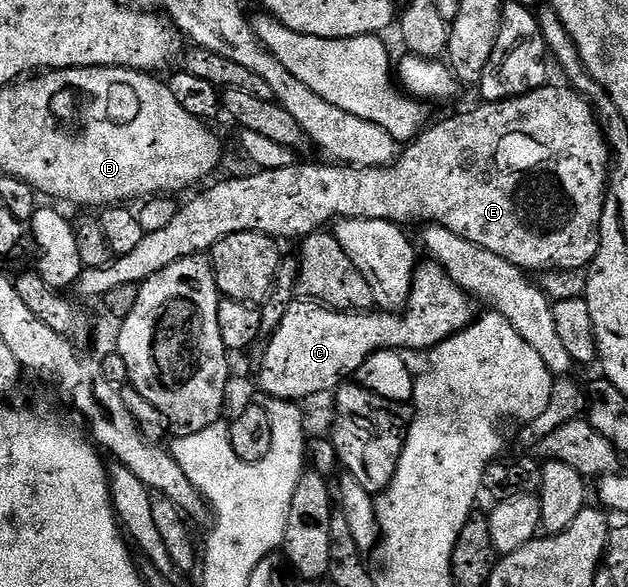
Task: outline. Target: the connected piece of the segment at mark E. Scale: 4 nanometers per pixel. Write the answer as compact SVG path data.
M547 85L527 95L521 95L515 99L505 99L499 103L483 102L482 107L475 111L466 111L463 115L454 115L443 123L431 122L415 139L405 144L404 150L395 158L394 162L385 167L351 167L349 165L330 165L334 167L321 167L318 163L295 162L293 167L284 169L272 169L271 171L255 170L255 175L242 175L239 179L226 179L223 183L214 183L207 191L199 193L195 199L190 199L186 204L175 210L172 221L163 227L155 226L153 231L143 234L140 245L132 249L132 253L124 253L111 258L110 262L100 268L85 268L79 274L78 280L72 284L73 290L78 290L86 299L94 299L109 295L112 289L120 289L120 285L141 285L148 277L160 273L168 265L172 265L178 259L189 259L199 253L209 252L215 244L220 242L225 235L232 233L244 233L245 231L258 231L261 235L268 235L275 240L282 239L301 240L312 235L316 231L323 230L327 225L340 219L386 219L389 223L407 225L413 219L427 219L430 225L437 225L472 241L472 245L480 245L480 249L488 249L488 253L496 253L496 257L504 257L512 265L521 267L527 273L534 271L578 271L589 268L594 262L596 253L600 249L600 225L602 224L602 210L606 204L606 189L608 186L608 172L612 167L612 152L607 144L601 122L590 102L583 95L569 86L553 87Z

